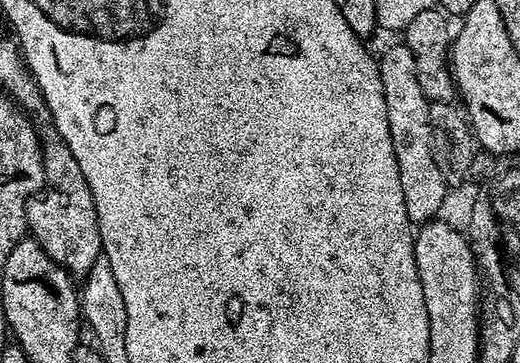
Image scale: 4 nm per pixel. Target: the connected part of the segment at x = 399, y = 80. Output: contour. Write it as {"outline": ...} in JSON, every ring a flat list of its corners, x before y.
{"outline":[[406,44,391,46,377,58,381,88,385,92,385,108,389,116,389,136,393,136,393,152,397,156,397,172,401,172,401,192,405,195,405,212,409,212,412,224,429,222,440,212,443,201,449,194,449,187,443,179,443,167,440,159,431,151,431,110,432,103,427,101,425,92,421,92,421,84,417,84,417,63,413,60,413,52,409,52]]}

